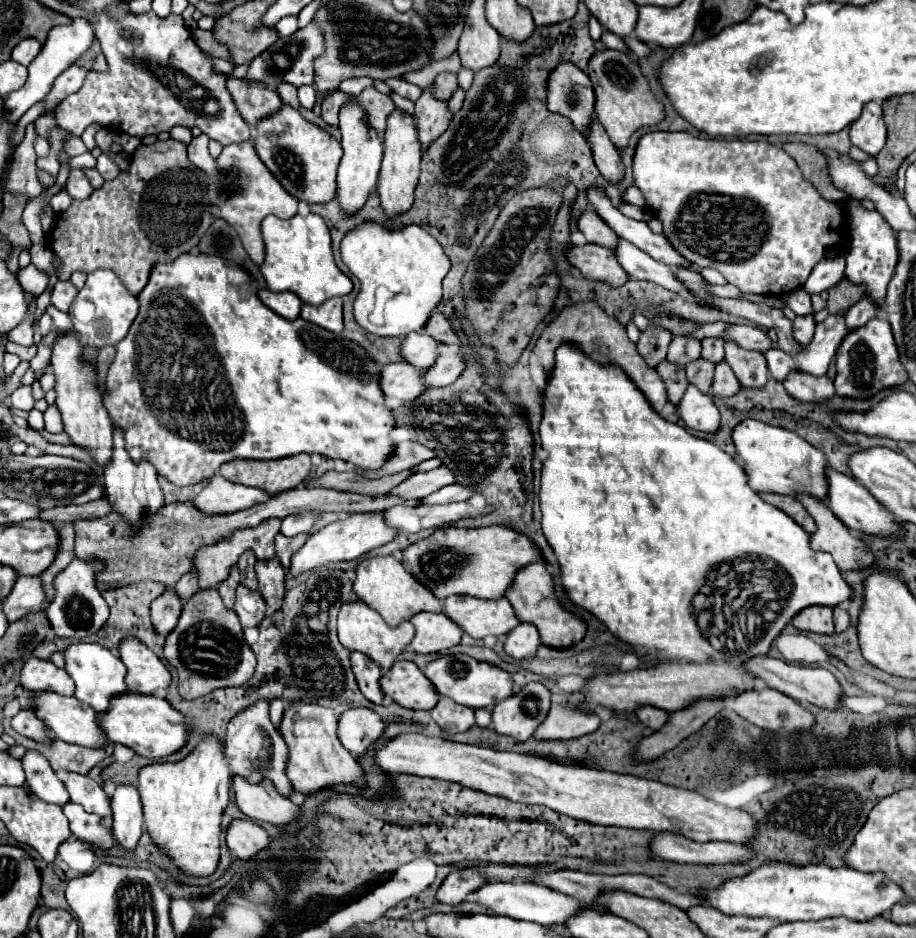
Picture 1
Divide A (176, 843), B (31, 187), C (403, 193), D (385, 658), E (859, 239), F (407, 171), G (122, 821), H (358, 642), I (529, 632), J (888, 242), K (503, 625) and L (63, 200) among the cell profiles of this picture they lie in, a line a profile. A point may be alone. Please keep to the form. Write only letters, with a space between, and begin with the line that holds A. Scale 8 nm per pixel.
A
B
C F
D H
E J
G
I
K
L

